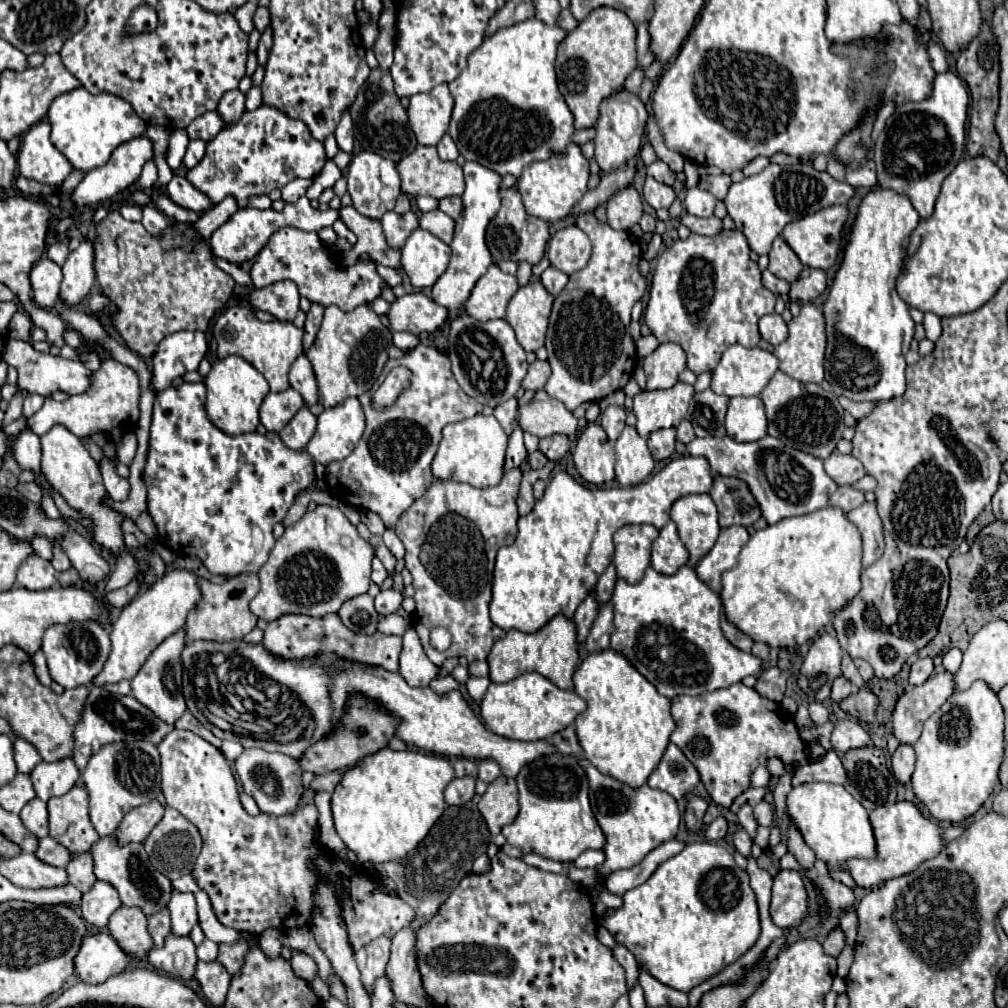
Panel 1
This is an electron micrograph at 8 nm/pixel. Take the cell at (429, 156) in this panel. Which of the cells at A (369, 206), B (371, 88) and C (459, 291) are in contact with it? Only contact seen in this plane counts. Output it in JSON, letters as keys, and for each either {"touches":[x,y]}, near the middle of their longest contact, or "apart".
{"A":{"touches":[399,177]},"B":{"touches":[407,154]},"C":{"touches":[463,181]}}

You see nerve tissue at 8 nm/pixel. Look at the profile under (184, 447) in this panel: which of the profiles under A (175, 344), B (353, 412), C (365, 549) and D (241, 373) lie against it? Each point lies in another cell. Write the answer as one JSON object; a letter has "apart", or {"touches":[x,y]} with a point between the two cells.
{"A":{"touches":[164,389]},"B":{"touches":[310,455]},"C":{"touches":[267,556]},"D":{"touches":[214,424]}}

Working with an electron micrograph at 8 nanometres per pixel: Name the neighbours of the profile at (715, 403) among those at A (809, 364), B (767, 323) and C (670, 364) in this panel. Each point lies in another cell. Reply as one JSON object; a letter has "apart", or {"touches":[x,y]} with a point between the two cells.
{"A":"apart","B":"apart","C":"apart"}

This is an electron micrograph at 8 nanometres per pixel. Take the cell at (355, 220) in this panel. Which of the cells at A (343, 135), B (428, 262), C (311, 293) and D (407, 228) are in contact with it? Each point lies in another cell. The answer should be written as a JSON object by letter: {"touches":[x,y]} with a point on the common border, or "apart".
{"A":"apart","B":{"touches":[400,259]},"C":{"touches":[350,263]},"D":{"touches":[385,237]}}

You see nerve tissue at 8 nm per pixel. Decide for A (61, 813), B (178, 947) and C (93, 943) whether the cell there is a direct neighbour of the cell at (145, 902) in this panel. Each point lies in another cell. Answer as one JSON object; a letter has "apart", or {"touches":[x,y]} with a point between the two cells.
{"A":{"touches":[93,844]},"B":"apart","C":"apart"}

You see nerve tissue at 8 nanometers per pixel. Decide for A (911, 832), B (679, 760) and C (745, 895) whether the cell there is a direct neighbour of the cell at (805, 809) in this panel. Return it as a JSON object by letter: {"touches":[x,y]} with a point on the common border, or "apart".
{"A":{"touches":[875,845]},"B":"apart","C":"apart"}

